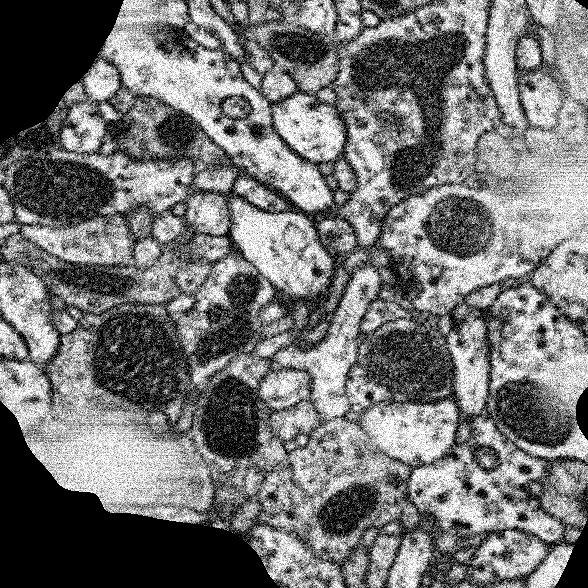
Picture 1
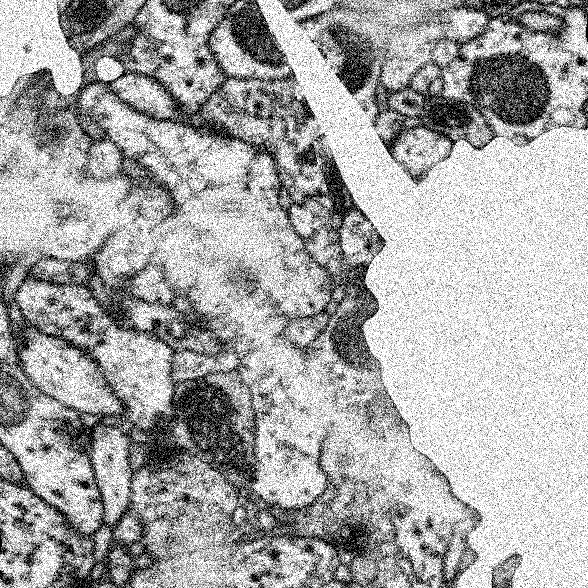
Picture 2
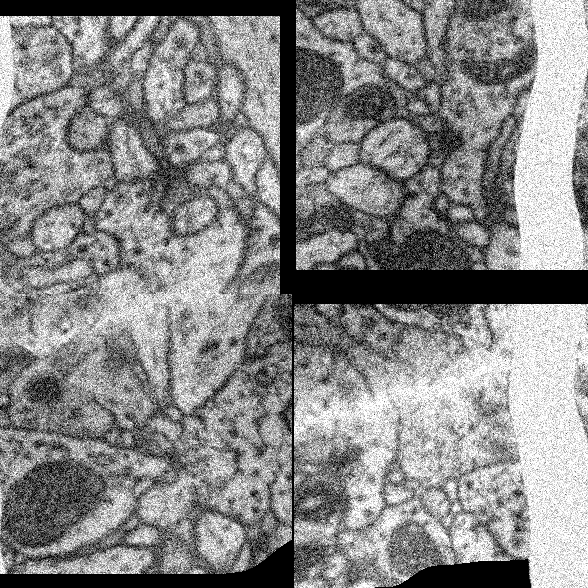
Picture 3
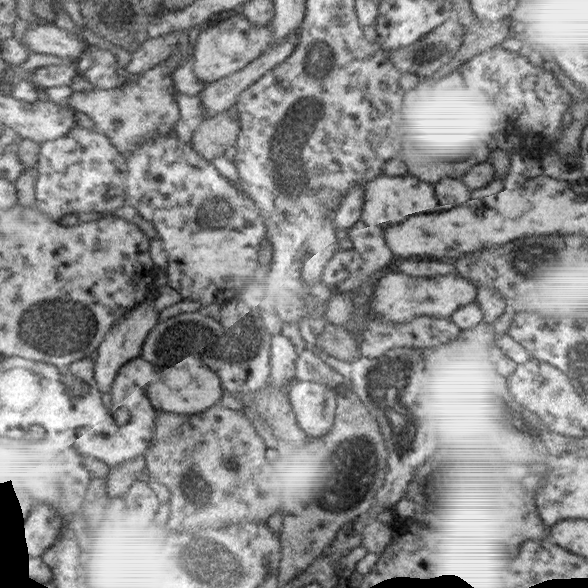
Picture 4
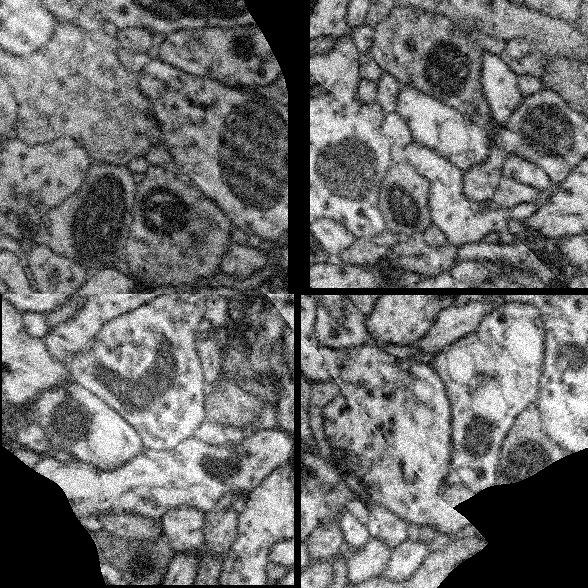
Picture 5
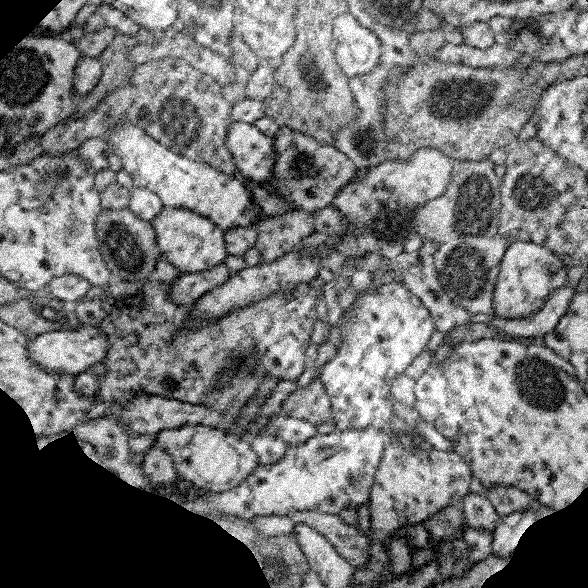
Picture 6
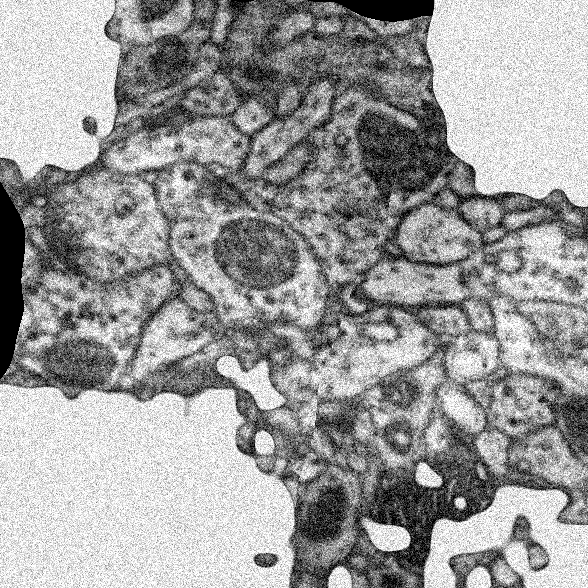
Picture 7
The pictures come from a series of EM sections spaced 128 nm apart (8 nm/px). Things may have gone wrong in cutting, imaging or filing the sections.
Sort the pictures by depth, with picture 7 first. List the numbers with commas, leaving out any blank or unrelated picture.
7, 1, 4, 6, 5, 3, 2

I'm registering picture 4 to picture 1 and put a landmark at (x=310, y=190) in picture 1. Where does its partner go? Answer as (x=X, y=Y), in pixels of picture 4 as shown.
(x=399, y=239)

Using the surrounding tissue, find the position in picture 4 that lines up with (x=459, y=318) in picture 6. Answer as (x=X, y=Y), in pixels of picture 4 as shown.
(x=164, y=315)

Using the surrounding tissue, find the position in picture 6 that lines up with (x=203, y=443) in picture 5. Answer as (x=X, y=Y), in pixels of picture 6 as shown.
(x=312, y=444)

